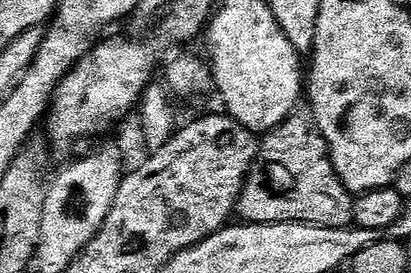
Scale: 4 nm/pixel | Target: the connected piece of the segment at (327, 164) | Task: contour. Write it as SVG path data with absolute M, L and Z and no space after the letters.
M300 106L263 137L235 215L246 224L313 224L323 228L347 228L353 223L353 193L336 177L328 143L311 107Z

